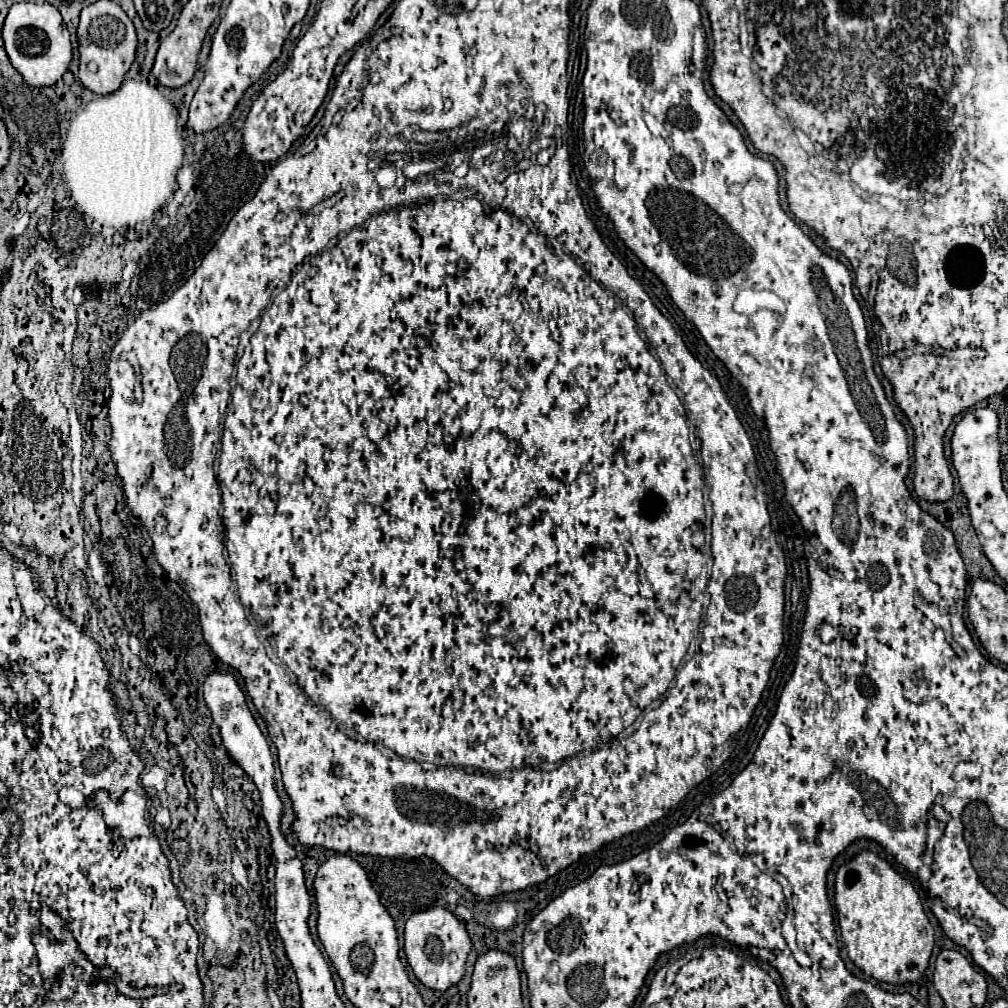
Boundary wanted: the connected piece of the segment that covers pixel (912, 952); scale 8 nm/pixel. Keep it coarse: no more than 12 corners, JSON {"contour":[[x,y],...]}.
{"contour":[[875,852],[839,868],[835,908],[855,966],[917,982],[935,936],[909,880]]}

